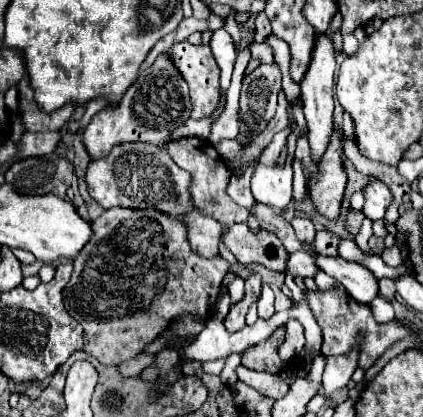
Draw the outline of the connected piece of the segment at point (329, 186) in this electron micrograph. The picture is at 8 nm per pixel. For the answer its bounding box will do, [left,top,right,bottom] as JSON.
[293,129,347,221]

